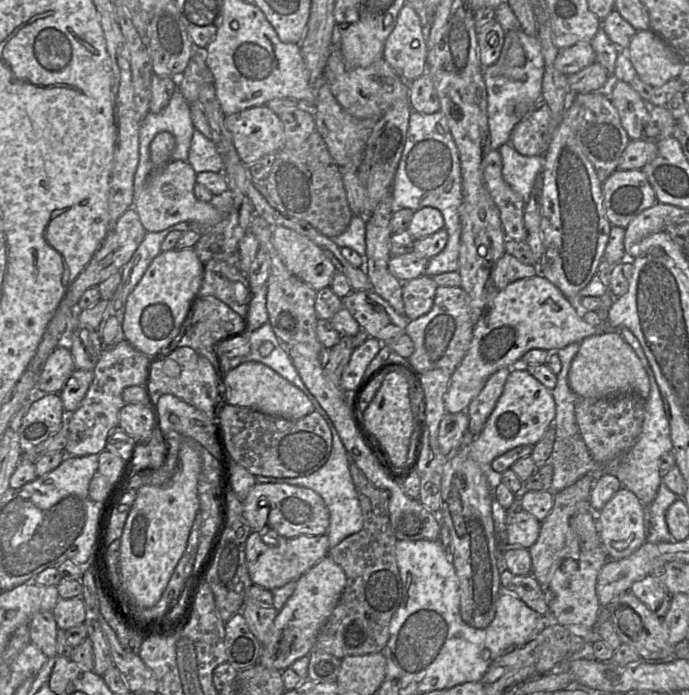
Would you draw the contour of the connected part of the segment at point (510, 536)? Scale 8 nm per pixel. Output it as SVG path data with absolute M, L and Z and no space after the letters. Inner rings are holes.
M519 509L511 514L506 525L506 547L530 549L537 541L541 522L530 513Z

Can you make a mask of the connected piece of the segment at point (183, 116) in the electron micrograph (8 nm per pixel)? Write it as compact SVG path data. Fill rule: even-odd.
M178 88L175 90L168 105L163 110L161 110L159 113L153 113L149 111L140 122L139 164L134 176L135 199L143 188L146 178L152 171L155 171L157 169L150 160L149 147L156 134L162 131L170 132L175 137L176 146L171 161L187 161L191 139L195 128L191 119L190 104L185 100Z

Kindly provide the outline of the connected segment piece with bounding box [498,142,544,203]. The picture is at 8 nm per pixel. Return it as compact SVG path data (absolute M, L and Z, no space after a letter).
M510 142L501 145L498 151L502 158L503 179L527 203L536 177L542 171L544 155L521 155Z

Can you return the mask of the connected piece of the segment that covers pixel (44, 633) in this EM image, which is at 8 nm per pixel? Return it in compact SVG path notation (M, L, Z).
M39 611L29 622L30 644L37 646L47 658L57 655L58 627L52 611Z

